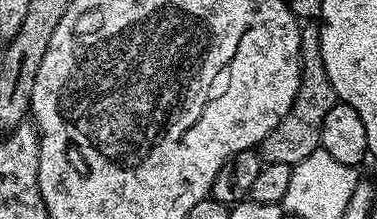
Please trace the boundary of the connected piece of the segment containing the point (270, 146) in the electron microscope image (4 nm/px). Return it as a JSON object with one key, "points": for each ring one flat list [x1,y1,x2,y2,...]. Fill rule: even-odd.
{"points":[[302,23,301,26,301,81,295,94,295,102,280,122,267,134,267,138,259,145,259,155,266,164,297,165,313,151,321,147,321,131,323,118,327,118,334,106,339,103,335,94,335,86,331,86,331,78,327,78,327,66,323,66,323,50,321,49,321,24]]}

